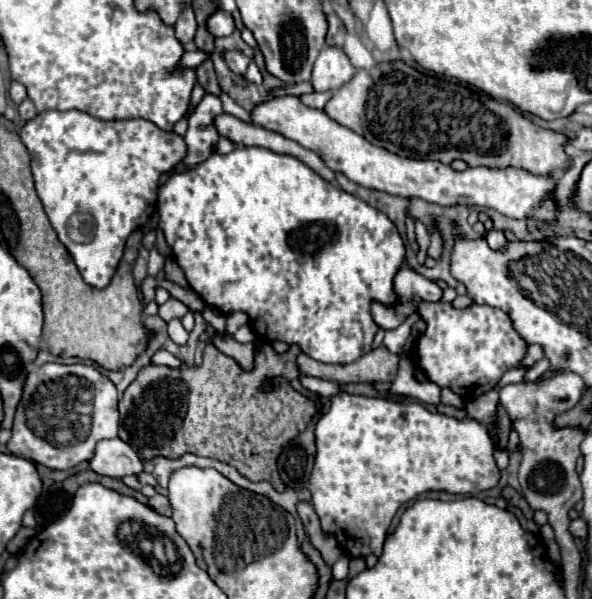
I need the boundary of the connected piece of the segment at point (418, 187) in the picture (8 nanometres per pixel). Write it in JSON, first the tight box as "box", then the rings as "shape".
{"box":[251,95,559,221],"shape":[[[283,95],[257,105],[251,113],[253,121],[263,129],[281,133],[287,139],[297,141],[305,149],[315,151],[329,169],[341,171],[353,183],[385,191],[403,197],[421,197],[437,205],[481,205],[491,207],[511,219],[535,219],[535,221],[557,221],[559,211],[555,203],[555,181],[551,177],[533,175],[521,169],[465,169],[463,173],[453,171],[449,165],[431,159],[405,159],[395,153],[375,147],[365,137],[329,119],[325,111],[311,109],[299,101],[299,97]]]}

